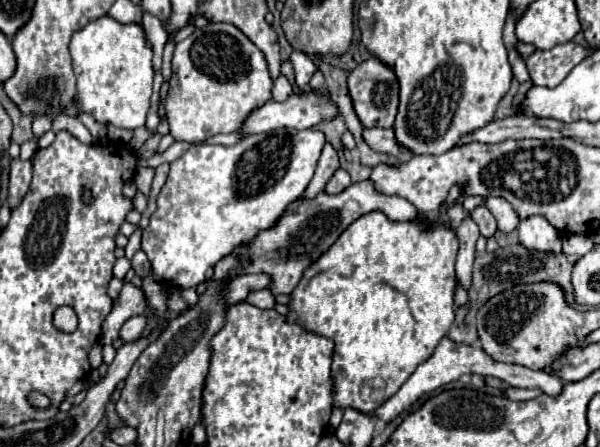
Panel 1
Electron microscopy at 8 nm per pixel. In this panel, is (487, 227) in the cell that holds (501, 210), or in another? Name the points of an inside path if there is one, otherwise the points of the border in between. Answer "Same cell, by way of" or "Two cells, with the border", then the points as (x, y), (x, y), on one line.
Two cells, with the border (486, 205), (486, 208), (488, 208), (488, 210), (492, 213), (492, 216), (494, 216), (494, 218), (496, 219), (497, 231)

